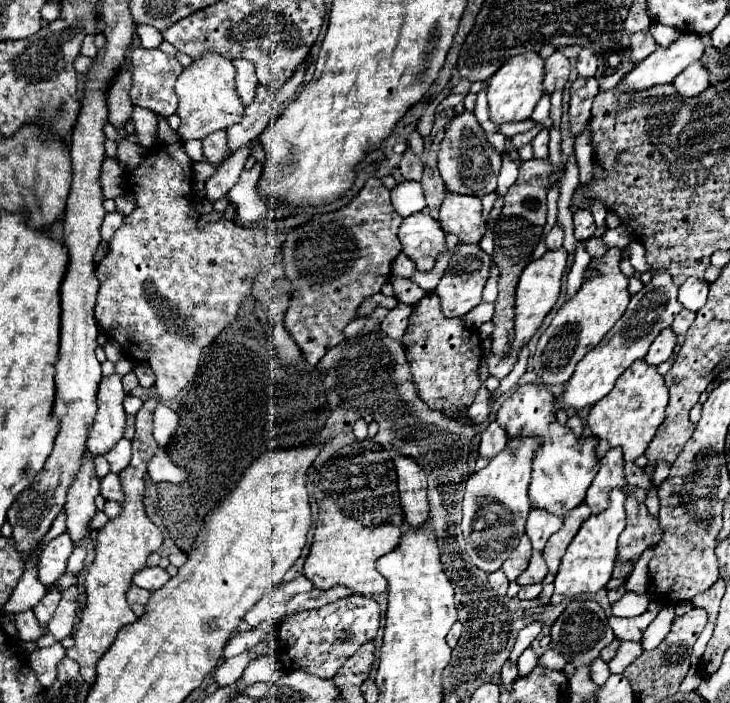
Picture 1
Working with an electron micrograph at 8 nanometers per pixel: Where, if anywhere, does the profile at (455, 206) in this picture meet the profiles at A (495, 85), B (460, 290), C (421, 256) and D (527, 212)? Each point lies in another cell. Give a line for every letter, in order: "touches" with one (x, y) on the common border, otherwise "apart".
A: apart
B: touches (471, 243)
C: touches (441, 227)
D: apart

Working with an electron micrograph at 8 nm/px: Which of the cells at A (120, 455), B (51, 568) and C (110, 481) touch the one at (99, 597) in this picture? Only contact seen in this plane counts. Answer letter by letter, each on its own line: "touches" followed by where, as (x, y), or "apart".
A: touches (129, 459)
B: apart
C: touches (121, 488)

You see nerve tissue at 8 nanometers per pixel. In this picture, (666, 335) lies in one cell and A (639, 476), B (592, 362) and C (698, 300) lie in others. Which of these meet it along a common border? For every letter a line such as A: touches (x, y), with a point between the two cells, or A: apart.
A: apart
B: touches (653, 340)
C: apart

